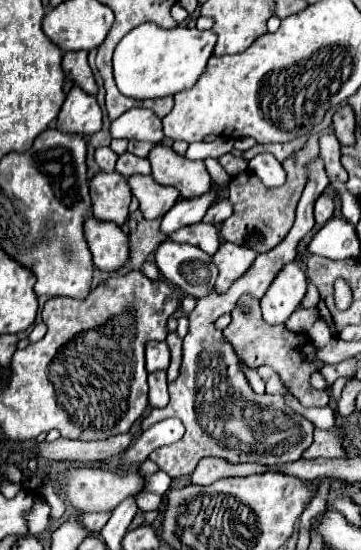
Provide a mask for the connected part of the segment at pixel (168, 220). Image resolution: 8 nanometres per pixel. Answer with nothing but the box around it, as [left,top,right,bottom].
[161,182,219,234]

